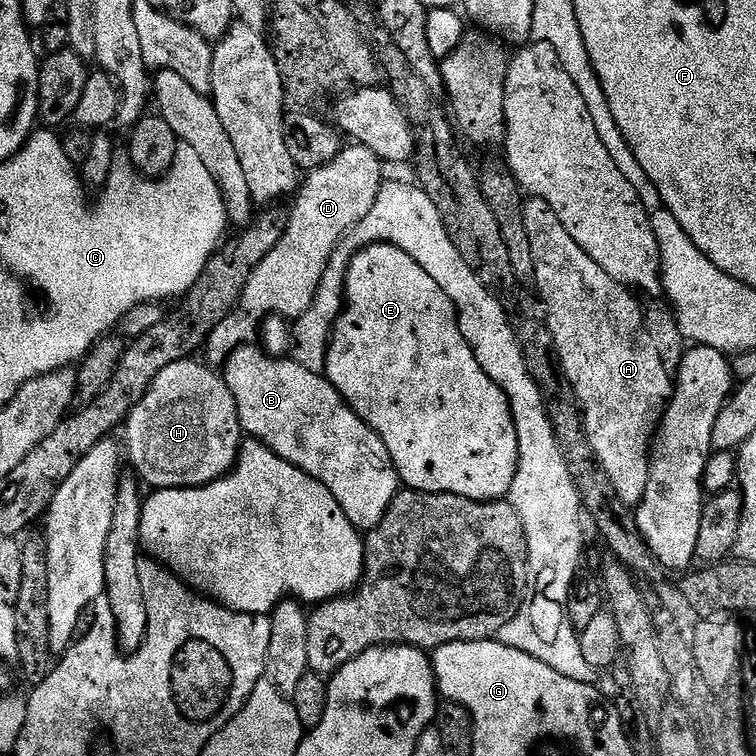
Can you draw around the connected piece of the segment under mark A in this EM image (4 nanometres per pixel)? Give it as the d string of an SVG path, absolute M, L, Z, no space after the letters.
M528 198L524 202L522 222L526 222L526 238L530 238L530 250L534 253L534 270L536 271L534 288L538 293L539 303L546 313L548 329L556 347L556 358L560 362L560 370L564 374L564 379L568 381L571 395L574 397L582 413L584 421L583 433L592 448L593 454L596 456L597 462L600 463L600 468L610 478L610 482L614 486L618 498L629 506L638 505L642 502L642 498L646 494L646 482L650 478L652 441L656 435L657 428L660 427L660 420L664 416L664 411L668 409L668 401L672 398L672 389L674 387L673 377L662 366L657 350L650 342L650 334L646 334L646 330L644 329L646 312L643 307L640 309L639 302L635 300L637 297L629 289L625 288L624 285L614 282L614 278L610 278L610 274L606 274L606 270L602 270L602 266L598 266L598 262L594 262L594 258L590 258L590 254L586 254L586 250L582 250L582 246L578 246L578 242L574 242L574 238L570 238L570 233L566 231L566 226L562 226L562 222L558 222L558 214L554 214L554 210L550 210L550 206L546 206L546 202L535 198Z

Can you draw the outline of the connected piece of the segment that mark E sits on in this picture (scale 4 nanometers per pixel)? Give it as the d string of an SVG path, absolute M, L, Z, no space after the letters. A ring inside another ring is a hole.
M370 244L353 256L344 279L342 311L332 328L332 339L328 341L328 356L324 360L323 375L327 376L328 381L338 390L344 403L349 404L380 435L405 489L413 492L445 492L471 500L486 501L503 500L511 493L520 455L518 430L514 426L510 402L499 386L488 377L486 370L478 366L474 350L470 350L466 338L462 338L456 308L450 298L442 294L442 286L438 286L438 282L434 282L434 278L430 278L430 274L426 274L426 270L422 270L422 266L414 262L414 258L410 258L410 254L398 250L392 244Z

